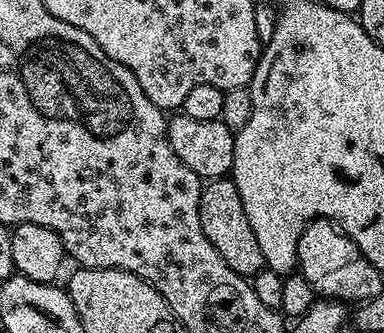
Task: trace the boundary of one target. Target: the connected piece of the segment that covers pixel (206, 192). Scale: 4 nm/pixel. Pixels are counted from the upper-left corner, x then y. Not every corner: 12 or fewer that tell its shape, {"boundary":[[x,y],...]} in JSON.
{"boundary":[[229,176],[207,180],[200,227],[241,277],[266,268],[264,251]]}

